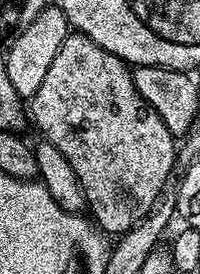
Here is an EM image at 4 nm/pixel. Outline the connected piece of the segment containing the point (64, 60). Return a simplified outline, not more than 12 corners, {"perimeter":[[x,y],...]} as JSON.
{"perimeter":[[69,33],[30,119],[96,226],[150,214],[177,140],[129,64]]}

